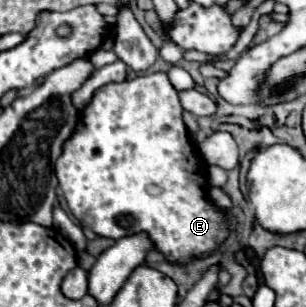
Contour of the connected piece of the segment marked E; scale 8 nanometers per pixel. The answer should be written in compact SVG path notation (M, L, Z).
M165 72L103 86L79 116L81 120L73 136L65 142L55 172L69 208L83 228L113 240L149 232L155 246L165 252L167 260L177 264L185 264L193 256L215 250L215 246L227 238L229 216L219 212L205 196L207 176L201 170L201 154L189 140L177 90L171 86Z

